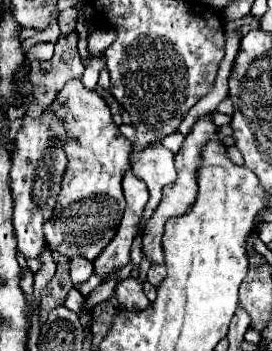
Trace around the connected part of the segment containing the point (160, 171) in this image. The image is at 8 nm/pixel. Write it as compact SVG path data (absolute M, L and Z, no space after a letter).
M163 144L147 146L147 150L131 154L131 170L139 180L147 184L151 194L141 218L141 222L147 222L161 200L163 186L175 182L175 156Z

